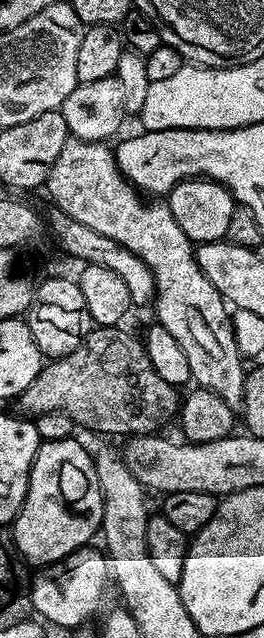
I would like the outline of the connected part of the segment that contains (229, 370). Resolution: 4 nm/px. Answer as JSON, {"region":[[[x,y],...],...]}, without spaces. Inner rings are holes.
{"region":[[[67,139],[47,175],[45,192],[51,195],[50,203],[69,214],[69,218],[89,226],[89,230],[121,242],[125,250],[131,250],[149,266],[155,279],[154,319],[185,350],[192,381],[225,398],[230,408],[242,409],[245,357],[238,350],[228,302],[202,272],[192,240],[177,226],[166,202],[146,204],[117,166],[114,151],[107,147],[97,140]]]}

